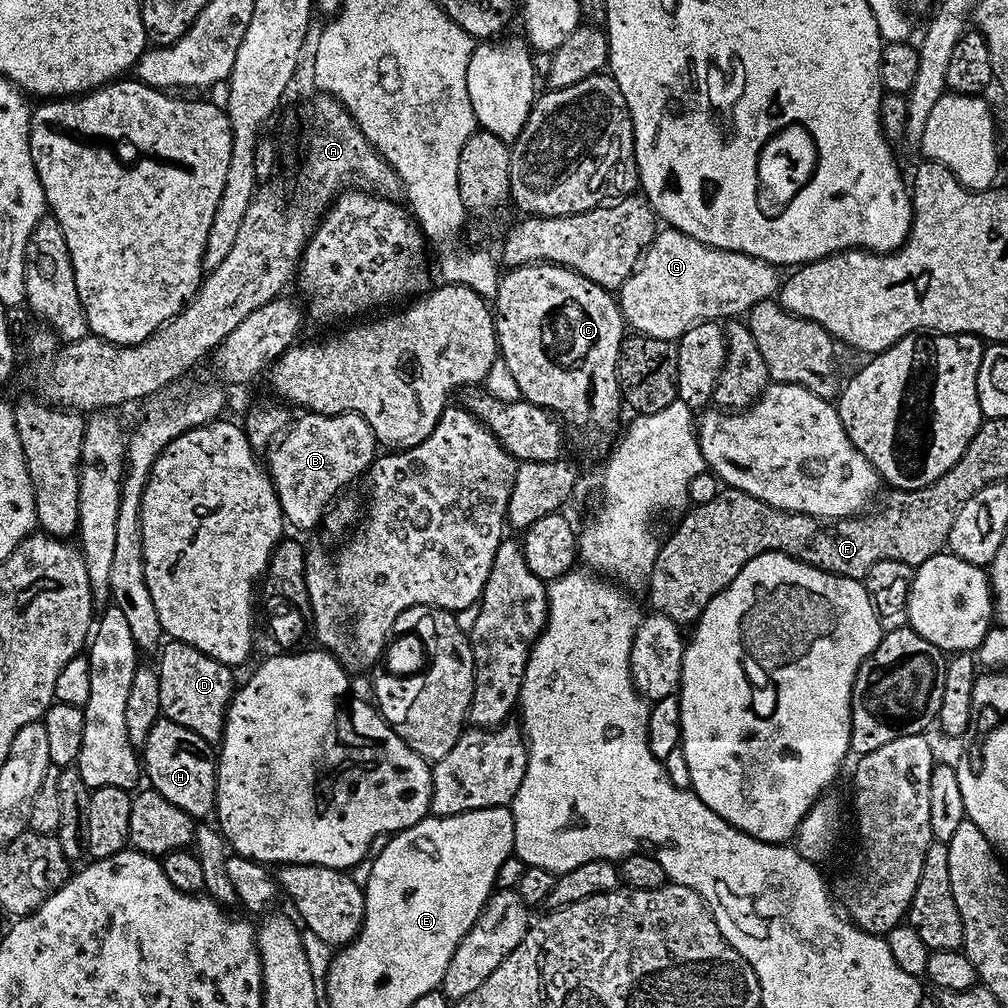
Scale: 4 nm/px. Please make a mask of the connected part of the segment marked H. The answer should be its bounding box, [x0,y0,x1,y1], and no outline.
[142,719,216,818]

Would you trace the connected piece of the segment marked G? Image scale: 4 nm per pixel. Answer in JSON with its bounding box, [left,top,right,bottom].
[618,226,782,342]

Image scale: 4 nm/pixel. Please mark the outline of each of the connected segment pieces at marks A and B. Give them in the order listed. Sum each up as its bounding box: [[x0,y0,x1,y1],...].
[[34,94,402,414],[266,412,378,528]]

